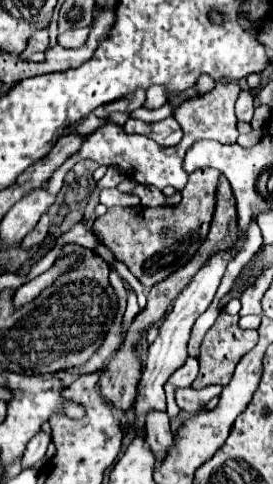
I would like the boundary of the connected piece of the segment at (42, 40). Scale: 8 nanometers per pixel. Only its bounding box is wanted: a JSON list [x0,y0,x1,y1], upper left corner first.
[21,29,49,57]

